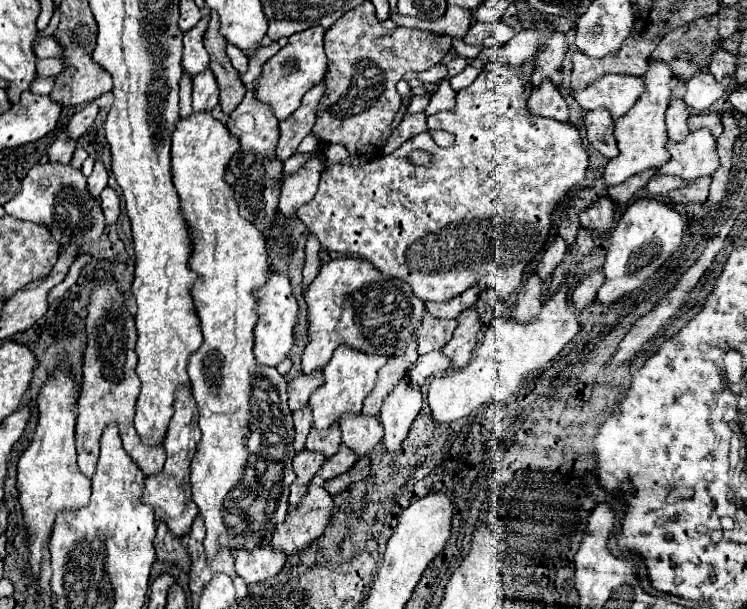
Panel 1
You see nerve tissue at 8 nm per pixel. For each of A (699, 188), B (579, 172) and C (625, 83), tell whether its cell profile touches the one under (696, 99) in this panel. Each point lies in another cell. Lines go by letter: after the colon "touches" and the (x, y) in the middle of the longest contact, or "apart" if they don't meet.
A: apart
B: apart
C: apart

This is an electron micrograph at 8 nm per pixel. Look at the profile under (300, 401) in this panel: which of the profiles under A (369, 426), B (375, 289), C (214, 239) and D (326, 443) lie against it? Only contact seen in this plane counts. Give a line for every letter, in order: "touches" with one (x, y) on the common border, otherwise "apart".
A: apart
B: touches (312, 374)
C: touches (287, 400)
D: apart

